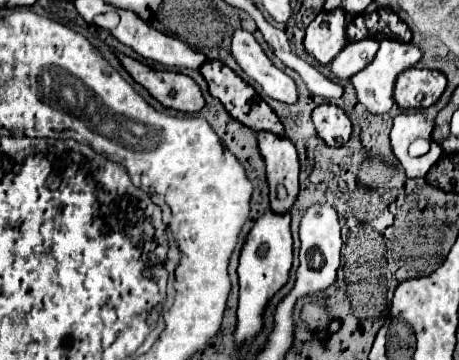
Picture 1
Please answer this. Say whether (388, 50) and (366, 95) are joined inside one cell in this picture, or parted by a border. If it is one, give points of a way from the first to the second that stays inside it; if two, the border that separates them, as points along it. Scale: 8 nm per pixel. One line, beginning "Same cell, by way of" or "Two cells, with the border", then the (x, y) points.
Same cell, by way of (361, 92)

